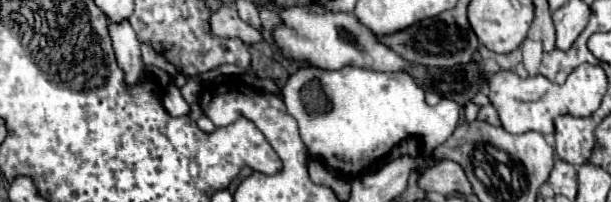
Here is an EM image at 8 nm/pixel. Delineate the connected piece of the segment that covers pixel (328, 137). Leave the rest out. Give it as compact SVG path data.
M307 67L289 77L287 85L281 89L287 111L297 119L299 133L311 155L319 155L325 163L337 171L337 175L355 177L375 159L387 155L401 139L419 135L422 140L424 157L431 157L433 149L445 143L457 127L459 105L451 99L441 99L435 107L425 103L423 89L407 73L377 73L359 67L343 67L339 71L323 71L317 67Z

